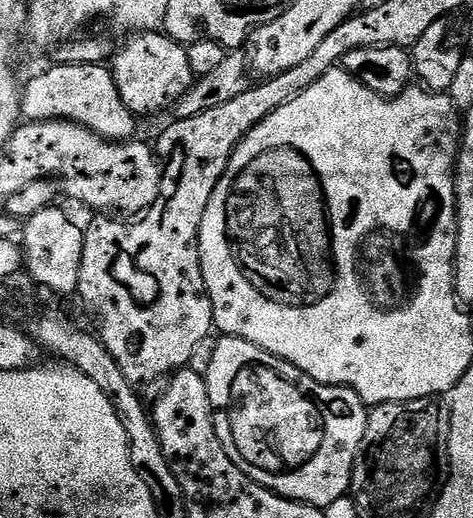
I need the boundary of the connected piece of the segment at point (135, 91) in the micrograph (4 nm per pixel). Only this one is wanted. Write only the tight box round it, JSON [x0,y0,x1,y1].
[109,31,196,118]

